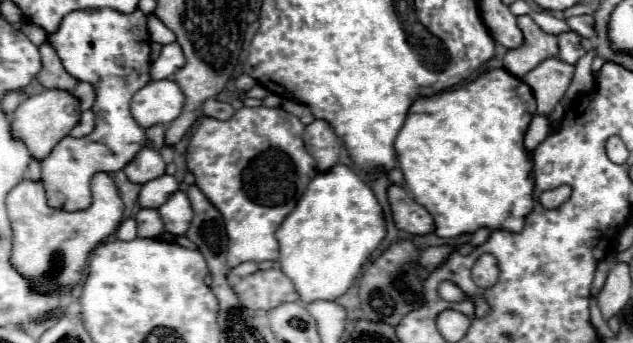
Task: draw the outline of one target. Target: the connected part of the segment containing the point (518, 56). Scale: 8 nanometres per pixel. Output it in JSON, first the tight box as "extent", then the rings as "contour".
{"extent":[504,16,558,78],"contour":[[[518,16],[518,28],[524,34],[524,42],[508,50],[504,56],[504,68],[516,78],[524,78],[542,60],[558,54],[558,38],[540,30],[540,26],[530,16]]]}

